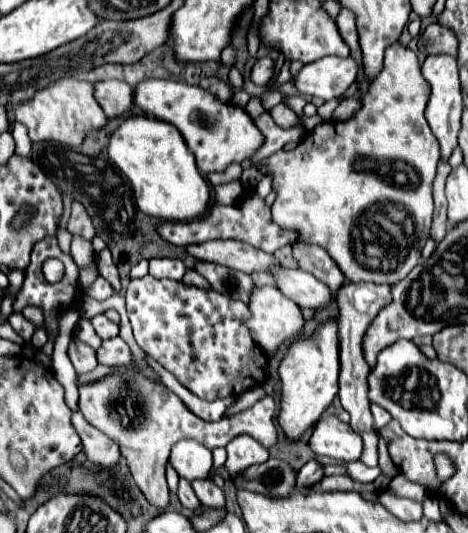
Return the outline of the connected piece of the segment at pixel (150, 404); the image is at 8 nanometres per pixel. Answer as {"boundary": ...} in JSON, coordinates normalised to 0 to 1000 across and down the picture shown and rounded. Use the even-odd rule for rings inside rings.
{"boundary":[[[274,694],[274,705],[244,702],[239,709],[222,709],[214,717],[171,724],[167,762],[171,762],[171,773],[179,777],[179,784],[201,803],[222,811],[231,822],[239,822],[256,837],[265,859],[274,863],[274,874],[278,874],[278,886],[282,886],[291,908],[299,912],[308,931],[342,957],[350,957],[359,946],[359,908],[355,908],[350,874],[359,867],[363,841],[380,826],[410,822],[410,826],[427,829],[432,837],[440,837],[444,844],[457,844],[466,837],[483,837],[509,814],[534,814],[538,822],[547,822],[556,833],[564,833],[573,841],[585,837],[590,822],[594,822],[594,803],[590,803],[590,788],[585,788],[590,754],[581,743],[551,750],[538,765],[509,773],[491,784],[479,784],[466,792],[440,792],[440,788],[423,784],[419,777],[410,777],[389,758],[389,750],[372,735],[363,735],[350,720],[316,717],[316,709],[299,709],[299,702],[282,702],[282,694]],[[269,732],[274,732],[274,754],[286,754],[286,765],[291,765],[286,769],[291,795],[286,795],[286,784],[274,788],[274,795],[269,795],[265,777],[256,777],[256,769],[252,769],[256,743]]]}

